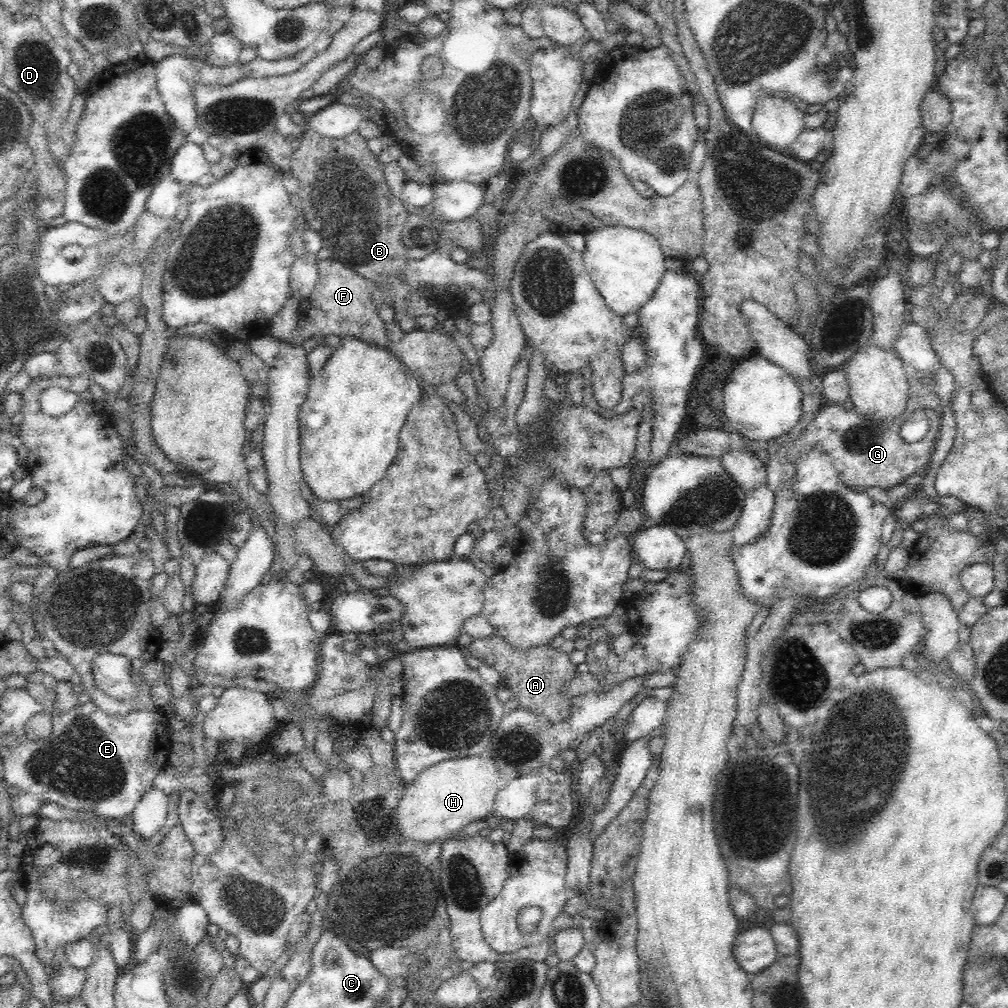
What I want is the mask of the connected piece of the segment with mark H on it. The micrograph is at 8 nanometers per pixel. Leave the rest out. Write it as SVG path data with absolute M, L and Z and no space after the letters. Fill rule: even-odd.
M467 756L443 760L425 768L411 782L405 785L405 791L396 806L396 822L402 828L400 834L418 840L418 842L436 842L436 840L446 840L452 834L462 832L470 822L486 818L495 806L495 798L502 788L503 778L492 758L482 758L482 756Z

